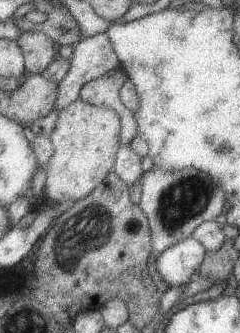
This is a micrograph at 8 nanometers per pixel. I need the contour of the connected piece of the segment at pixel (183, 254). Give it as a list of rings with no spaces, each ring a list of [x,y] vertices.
[[[191,235],[162,251],[155,260],[160,279],[170,287],[182,287],[197,273],[206,249]]]

